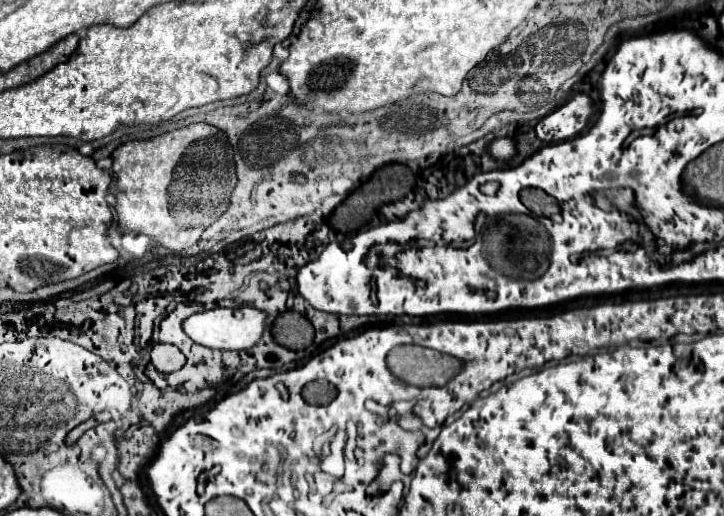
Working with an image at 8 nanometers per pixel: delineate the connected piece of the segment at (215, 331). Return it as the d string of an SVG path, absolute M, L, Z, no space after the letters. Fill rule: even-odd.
M215 307L203 313L195 313L191 317L187 317L183 321L183 331L185 335L209 349L227 349L227 347L243 347L243 349L251 349L261 333L265 329L265 313L253 307L243 307L243 315L237 309L225 309L225 307Z

